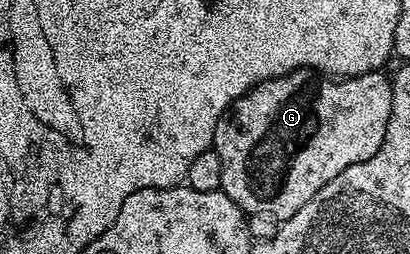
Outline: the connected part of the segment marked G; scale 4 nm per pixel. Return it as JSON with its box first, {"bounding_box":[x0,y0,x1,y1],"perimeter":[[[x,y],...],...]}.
{"bounding_box":[212,70,393,220],"perimeter":[[[296,70],[290,74],[260,82],[252,90],[248,90],[242,98],[235,100],[226,108],[225,115],[221,117],[215,128],[212,149],[216,150],[219,156],[219,164],[223,164],[221,190],[236,206],[245,211],[246,215],[267,212],[268,215],[278,220],[295,216],[295,212],[299,212],[299,208],[303,208],[303,204],[307,204],[307,200],[311,200],[315,196],[315,192],[319,192],[319,188],[323,188],[323,184],[331,184],[331,180],[335,180],[335,176],[339,176],[339,172],[343,172],[343,168],[351,168],[351,164],[359,164],[363,160],[375,156],[375,152],[379,152],[391,116],[391,92],[393,91],[392,81],[388,77],[384,78],[383,75],[384,73],[374,72],[360,74],[354,78],[336,78],[315,70]]]}

